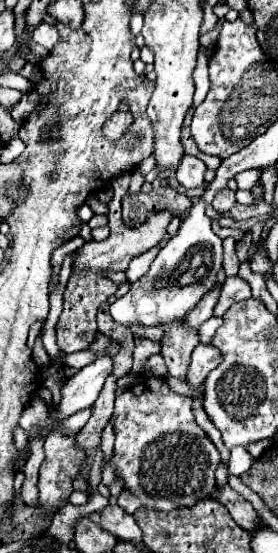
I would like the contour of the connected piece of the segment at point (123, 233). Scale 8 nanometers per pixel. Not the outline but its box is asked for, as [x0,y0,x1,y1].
[72,201,172,277]

